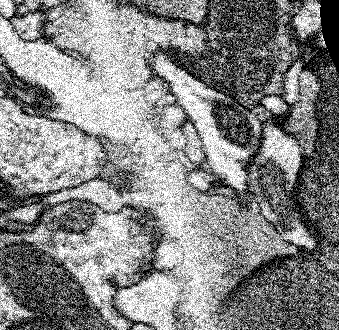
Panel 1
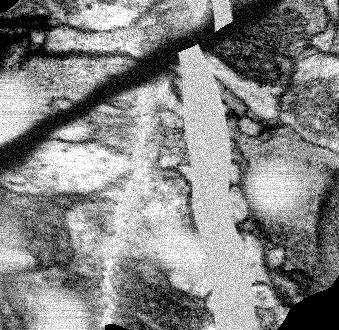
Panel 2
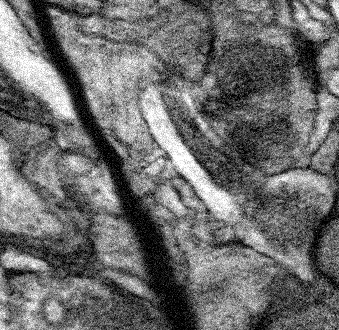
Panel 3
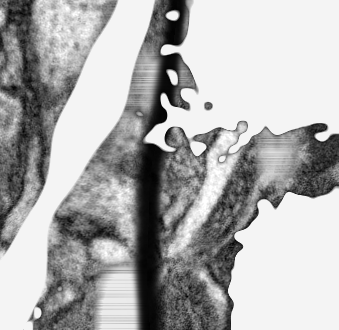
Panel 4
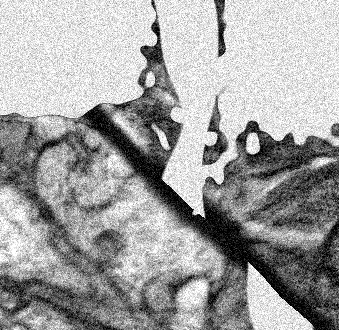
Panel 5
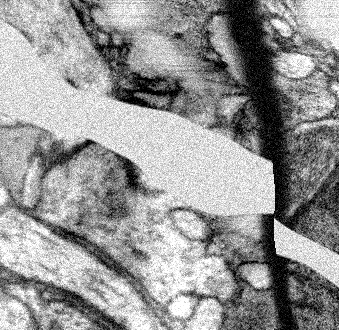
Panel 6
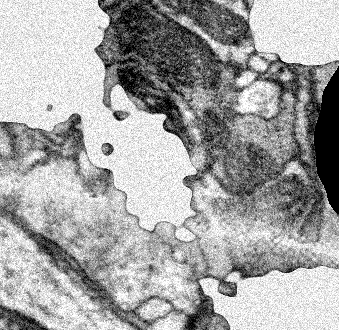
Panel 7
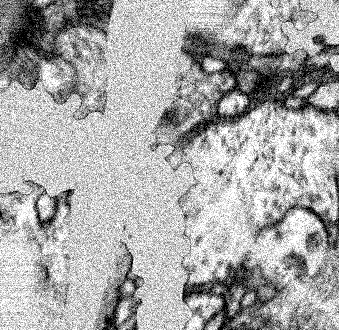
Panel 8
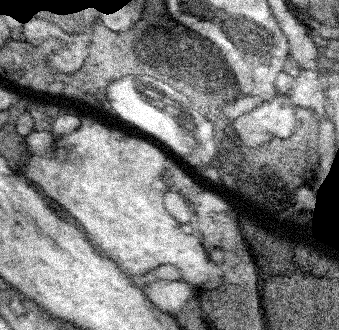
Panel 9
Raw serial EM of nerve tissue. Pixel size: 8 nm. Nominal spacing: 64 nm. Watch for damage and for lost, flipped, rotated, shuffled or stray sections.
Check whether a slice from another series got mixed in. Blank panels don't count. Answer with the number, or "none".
8

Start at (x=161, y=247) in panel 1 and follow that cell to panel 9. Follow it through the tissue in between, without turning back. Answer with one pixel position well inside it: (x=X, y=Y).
(x=169, y=296)

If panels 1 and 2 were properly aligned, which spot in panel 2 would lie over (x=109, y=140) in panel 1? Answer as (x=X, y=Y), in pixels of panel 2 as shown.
(x=109, y=148)

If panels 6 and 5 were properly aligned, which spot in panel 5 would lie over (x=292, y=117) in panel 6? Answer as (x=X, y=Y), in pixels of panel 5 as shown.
(x=313, y=152)

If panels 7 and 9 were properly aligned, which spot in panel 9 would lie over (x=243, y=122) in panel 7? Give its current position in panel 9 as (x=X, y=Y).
(x=258, y=140)

